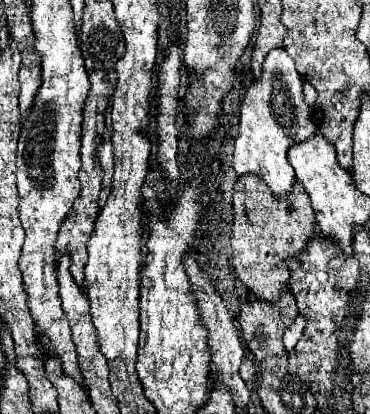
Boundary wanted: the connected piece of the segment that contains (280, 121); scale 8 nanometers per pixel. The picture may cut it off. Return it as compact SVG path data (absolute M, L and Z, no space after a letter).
M284 48L270 50L262 64L262 78L252 82L242 108L240 108L240 124L234 148L234 164L238 176L242 174L256 174L260 176L270 190L286 198L292 192L294 168L290 166L286 152L292 144L304 142L316 130L312 110L304 102L302 94L302 78L296 72L294 60L286 54Z

